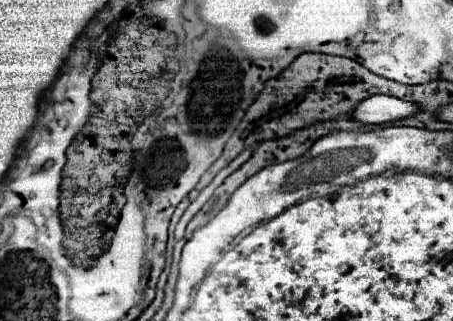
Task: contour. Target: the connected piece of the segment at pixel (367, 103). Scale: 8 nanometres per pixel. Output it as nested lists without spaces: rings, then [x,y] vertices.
[[[372,95],[354,109],[352,117],[362,123],[390,123],[412,117],[418,111],[420,107],[412,107],[412,103],[404,103],[404,99],[396,99],[390,95]]]

